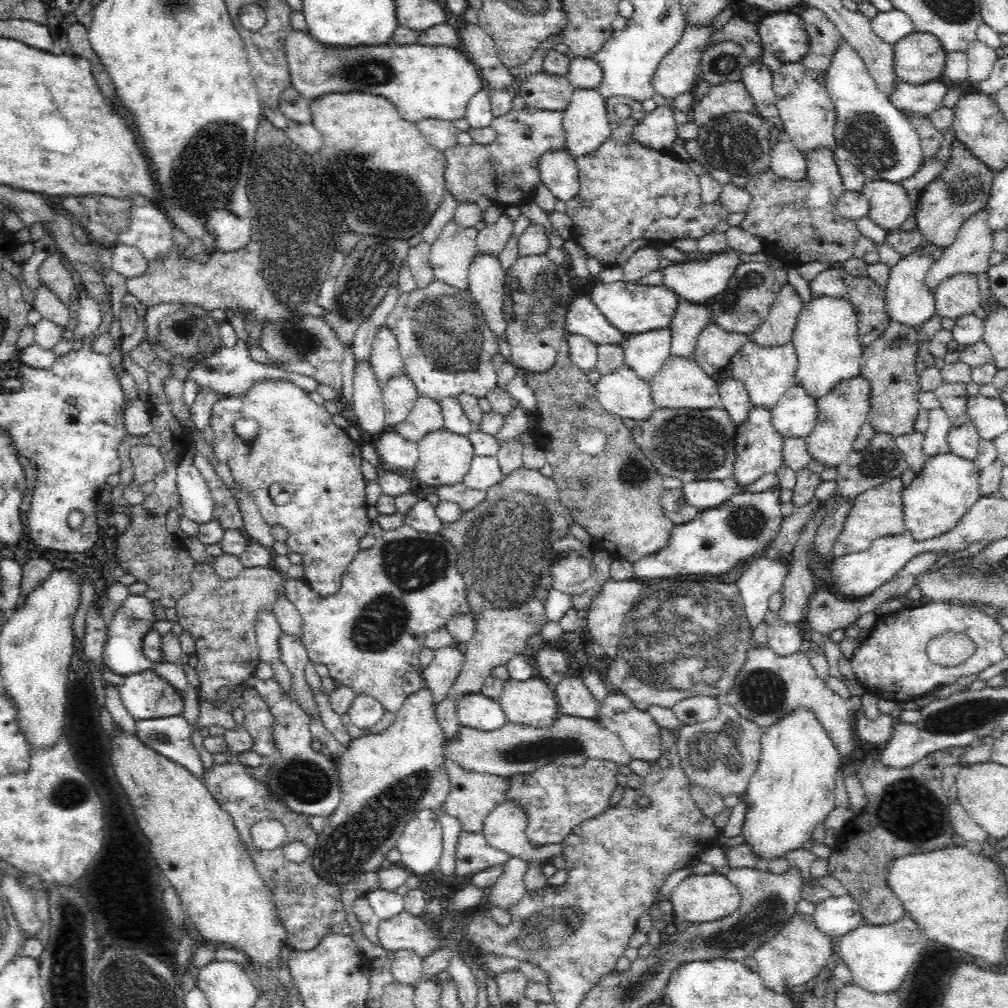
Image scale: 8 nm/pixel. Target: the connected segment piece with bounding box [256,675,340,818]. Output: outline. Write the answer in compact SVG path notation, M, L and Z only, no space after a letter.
M274 675L268 680L256 680L256 689L263 698L271 718L269 735L273 752L264 760L268 768L264 770L263 775L263 789L267 796L290 813L324 818L331 816L340 800L340 779L336 761L327 752L317 752L312 748L312 741L315 739L308 728L308 713L286 694L284 686Z

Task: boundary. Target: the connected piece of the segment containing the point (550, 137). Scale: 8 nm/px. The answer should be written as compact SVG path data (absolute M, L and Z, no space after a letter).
M526 105L520 110L510 109L495 116L491 127L496 138L490 144L456 143L445 148L446 188L454 204L462 202L478 204L482 198L501 211L520 208L534 199L534 193L542 184L540 158L548 152L564 152L562 130L563 111L549 111Z

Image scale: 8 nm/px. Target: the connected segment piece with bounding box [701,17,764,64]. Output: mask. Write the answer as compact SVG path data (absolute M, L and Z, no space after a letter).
M732 17L722 28L722 30L711 34L706 41L705 47L701 50L704 55L710 48L714 48L716 44L722 42L734 42L740 45L746 56L750 58L751 64L758 64L762 60L762 41L759 37L757 27L744 21L739 17Z

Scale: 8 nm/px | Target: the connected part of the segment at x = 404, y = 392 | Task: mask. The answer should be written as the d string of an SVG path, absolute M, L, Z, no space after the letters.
M406 374L389 381L389 384L382 389L381 396L388 428L404 422L418 400L416 389L406 379Z

